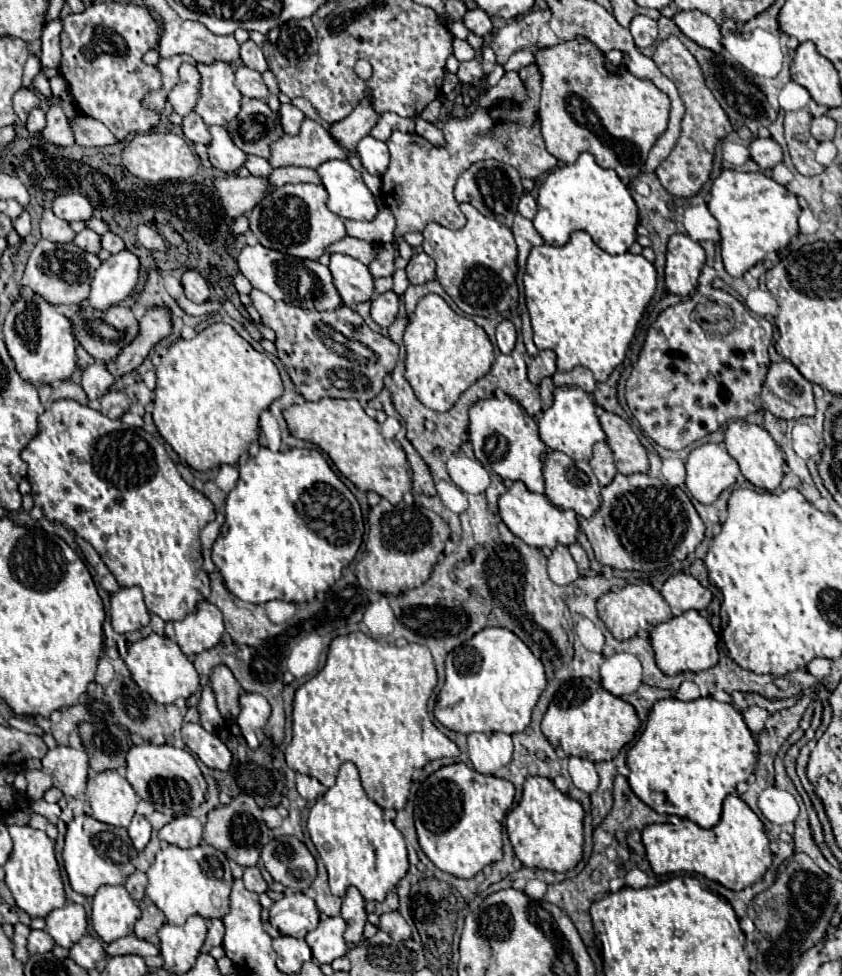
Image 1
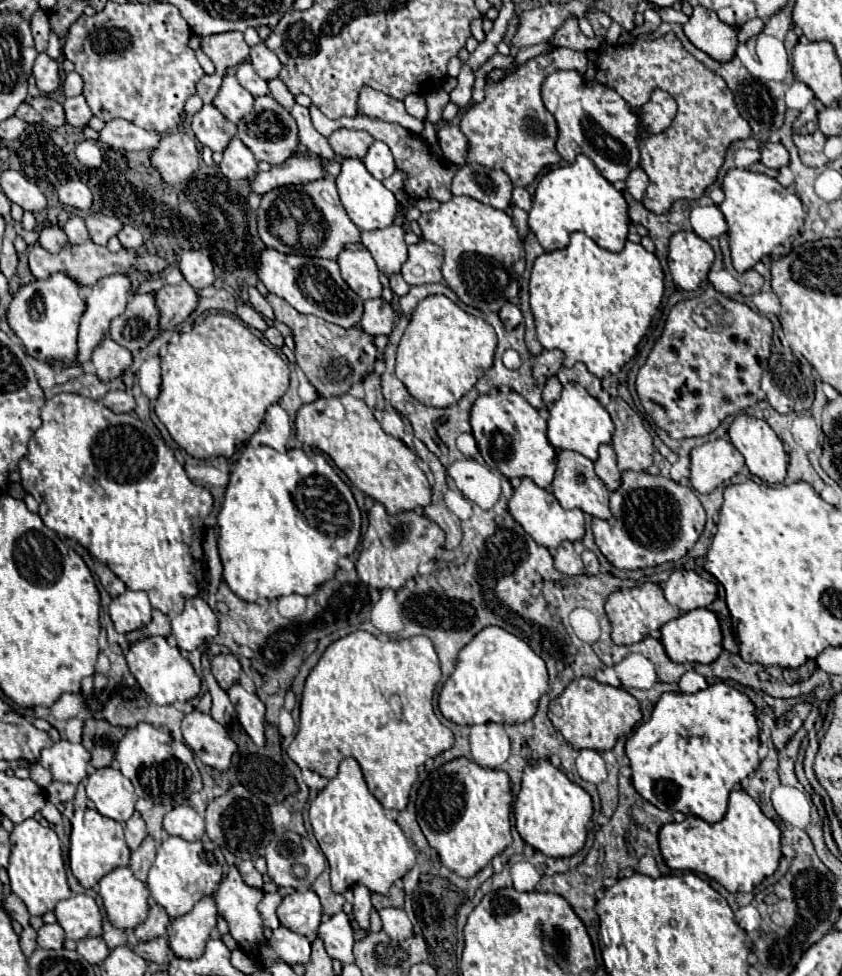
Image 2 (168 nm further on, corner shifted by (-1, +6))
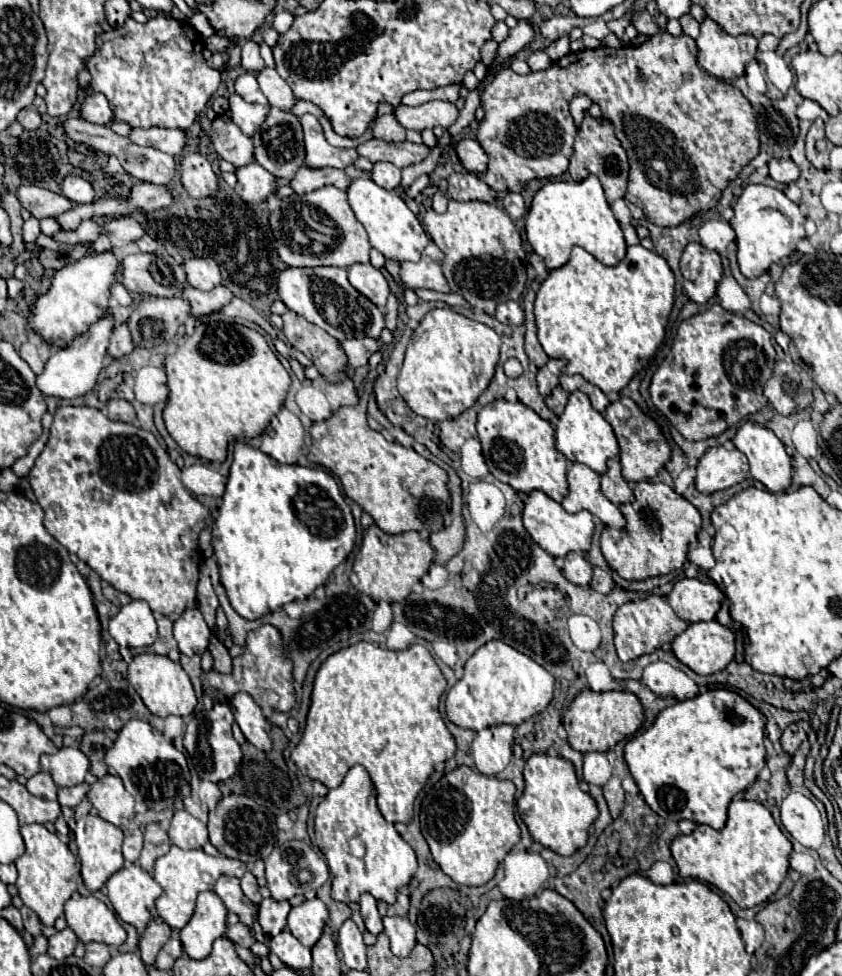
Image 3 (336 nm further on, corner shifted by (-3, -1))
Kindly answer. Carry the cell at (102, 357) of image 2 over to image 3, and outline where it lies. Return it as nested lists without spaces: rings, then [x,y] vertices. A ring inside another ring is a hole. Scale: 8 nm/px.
[[[121,323],[119,327],[113,329],[113,337],[111,337],[111,345],[109,345],[109,357],[111,359],[121,359],[121,357],[129,355],[133,349],[135,347],[131,343],[127,323]]]

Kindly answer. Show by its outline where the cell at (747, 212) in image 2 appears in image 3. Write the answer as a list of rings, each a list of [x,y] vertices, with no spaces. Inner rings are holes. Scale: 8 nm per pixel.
[[[747,185],[737,197],[733,211],[735,217],[729,223],[737,233],[737,261],[741,273],[747,279],[755,279],[765,273],[771,263],[779,263],[783,257],[795,251],[797,243],[805,237],[805,217],[801,215],[797,203],[787,199],[781,189],[767,185]]]

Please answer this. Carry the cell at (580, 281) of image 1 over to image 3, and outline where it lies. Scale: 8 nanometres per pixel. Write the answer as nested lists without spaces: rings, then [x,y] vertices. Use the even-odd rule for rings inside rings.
[[[641,245],[627,247],[627,257],[619,265],[607,267],[583,247],[573,247],[571,259],[563,267],[551,269],[537,291],[535,321],[539,343],[551,359],[565,357],[569,361],[563,373],[579,373],[603,393],[617,393],[649,361],[663,341],[667,319],[673,309],[673,291],[675,277],[667,261],[655,251],[649,251]]]

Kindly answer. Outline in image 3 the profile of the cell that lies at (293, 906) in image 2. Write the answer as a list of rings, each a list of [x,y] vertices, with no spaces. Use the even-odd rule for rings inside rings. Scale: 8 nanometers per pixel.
[[[313,899],[291,909],[287,927],[293,933],[293,937],[297,937],[303,945],[313,947],[319,941],[327,919],[329,919],[329,911],[325,903],[321,899]]]

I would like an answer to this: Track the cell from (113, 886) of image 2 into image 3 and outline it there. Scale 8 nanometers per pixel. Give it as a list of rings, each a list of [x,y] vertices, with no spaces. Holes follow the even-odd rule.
[[[127,865],[109,877],[107,897],[117,917],[135,929],[145,929],[161,887],[139,865]]]

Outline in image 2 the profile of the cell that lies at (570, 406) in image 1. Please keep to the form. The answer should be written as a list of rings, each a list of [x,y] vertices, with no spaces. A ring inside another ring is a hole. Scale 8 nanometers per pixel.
[[[577,382],[563,386],[561,398],[549,410],[547,426],[547,438],[557,450],[573,450],[587,456],[589,460],[597,458],[597,448],[601,444],[611,444],[611,436],[615,432],[607,410]]]

